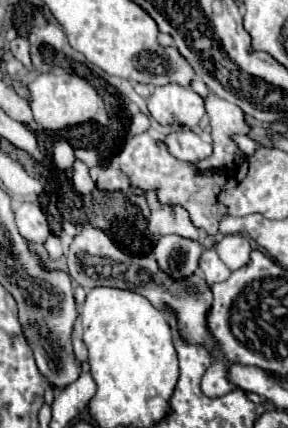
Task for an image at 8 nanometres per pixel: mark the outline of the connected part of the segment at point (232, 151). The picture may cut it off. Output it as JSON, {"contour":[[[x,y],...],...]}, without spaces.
{"contour":[[[213,94],[205,100],[207,116],[211,124],[211,140],[213,140],[213,154],[202,161],[191,162],[191,165],[204,172],[206,170],[228,171],[233,169],[246,156],[235,144],[235,136],[249,134],[251,126],[245,120],[245,112],[237,108],[237,104],[229,104]]]}

